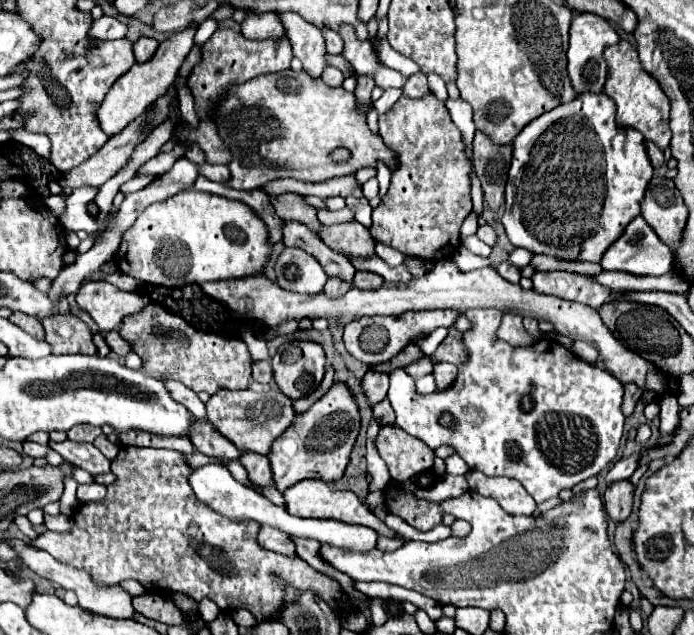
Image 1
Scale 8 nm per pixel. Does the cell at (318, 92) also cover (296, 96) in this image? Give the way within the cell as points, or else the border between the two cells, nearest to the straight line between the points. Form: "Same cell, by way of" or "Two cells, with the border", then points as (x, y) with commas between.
Same cell, by way of (307, 97)

